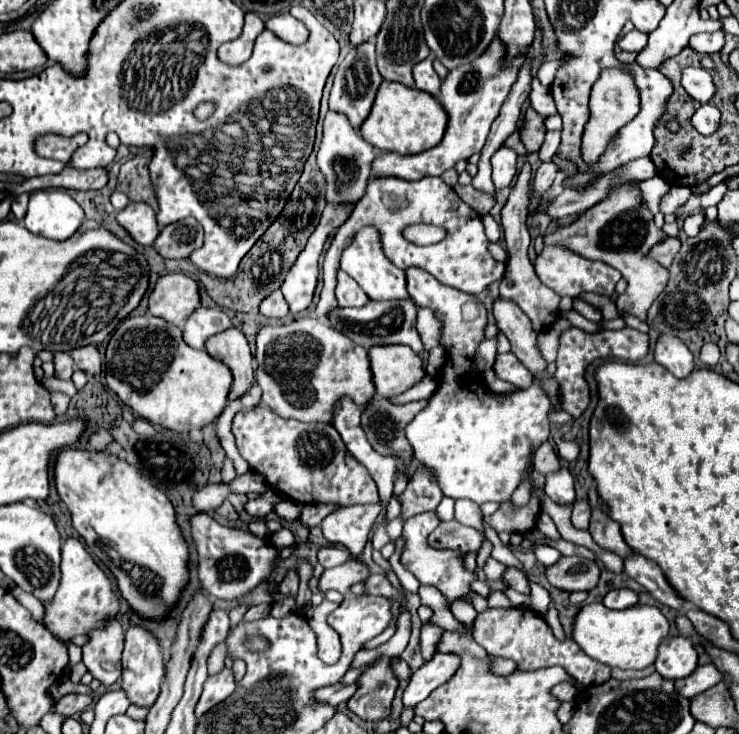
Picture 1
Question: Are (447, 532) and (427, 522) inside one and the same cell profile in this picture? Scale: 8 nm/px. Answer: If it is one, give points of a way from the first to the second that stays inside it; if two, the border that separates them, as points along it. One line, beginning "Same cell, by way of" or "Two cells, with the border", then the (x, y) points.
Two cells, with the border (441, 522), (428, 535), (428, 545), (437, 550), (459, 551), (463, 555)

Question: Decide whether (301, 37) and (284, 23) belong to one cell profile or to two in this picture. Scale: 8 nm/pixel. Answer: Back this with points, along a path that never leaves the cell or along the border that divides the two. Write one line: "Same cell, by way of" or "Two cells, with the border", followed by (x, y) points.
Same cell, by way of (291, 34)

